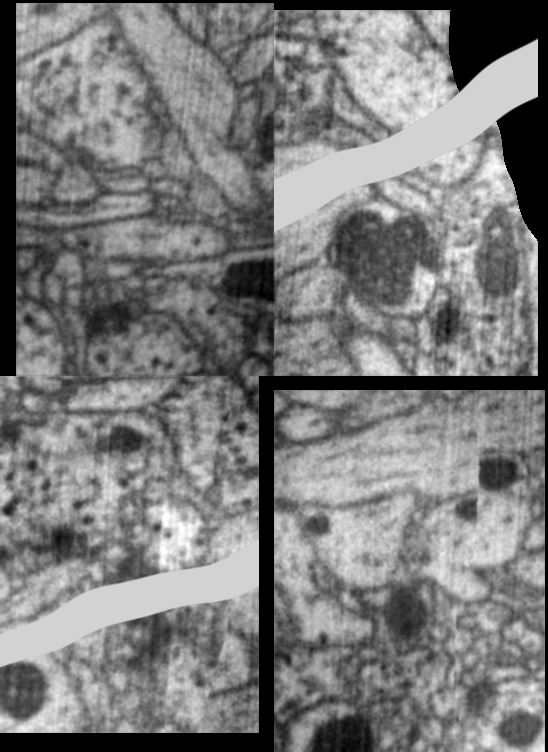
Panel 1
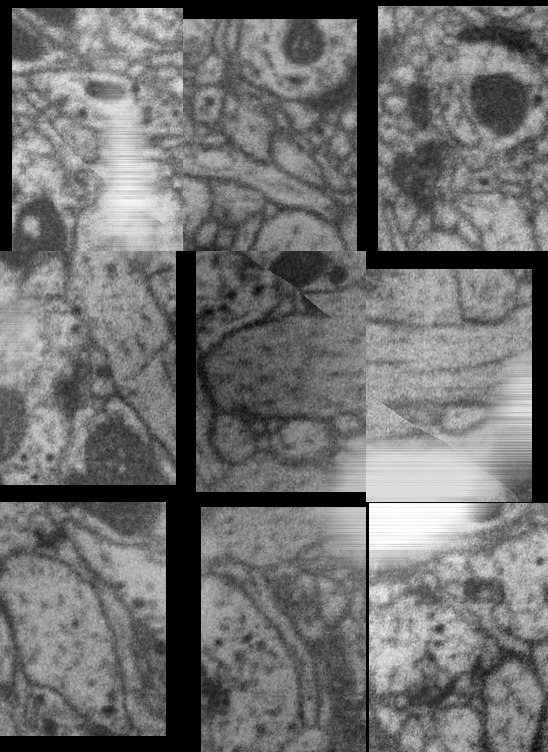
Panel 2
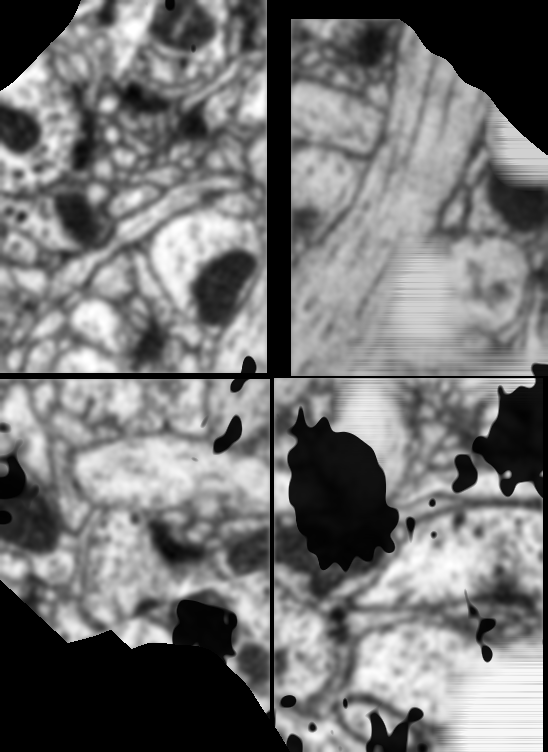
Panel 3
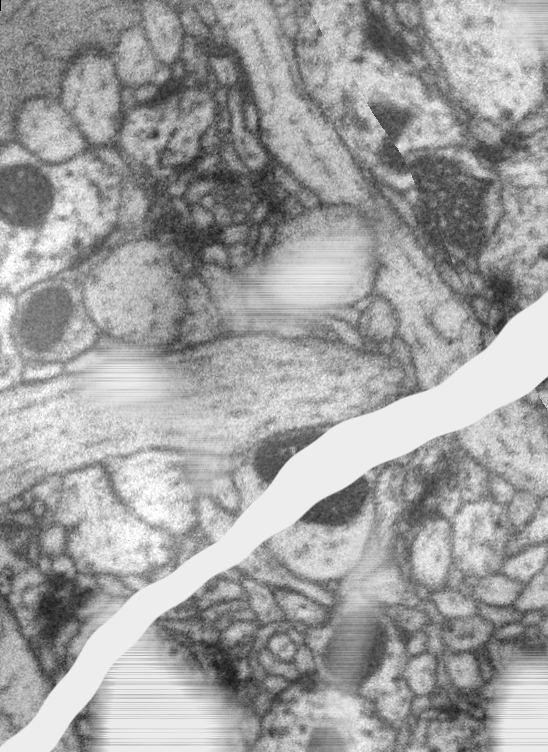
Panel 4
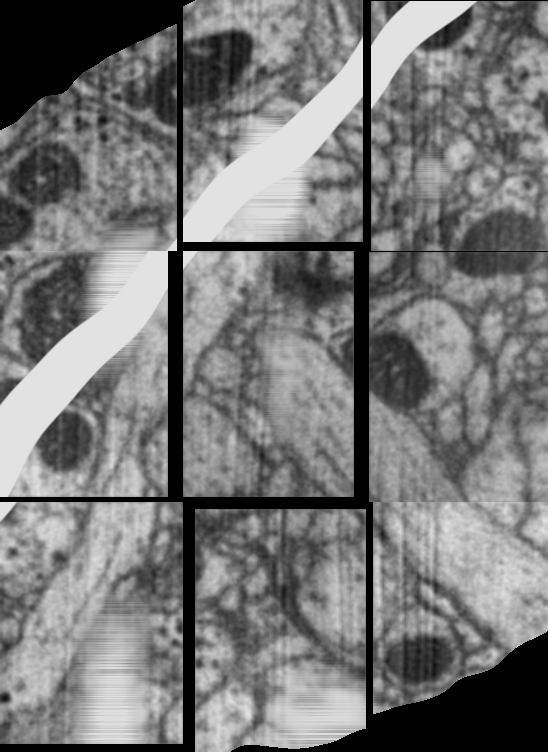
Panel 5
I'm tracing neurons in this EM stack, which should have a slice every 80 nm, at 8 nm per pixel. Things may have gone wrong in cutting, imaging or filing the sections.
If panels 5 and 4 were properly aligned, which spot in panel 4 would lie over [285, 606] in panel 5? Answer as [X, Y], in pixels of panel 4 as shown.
[158, 233]

